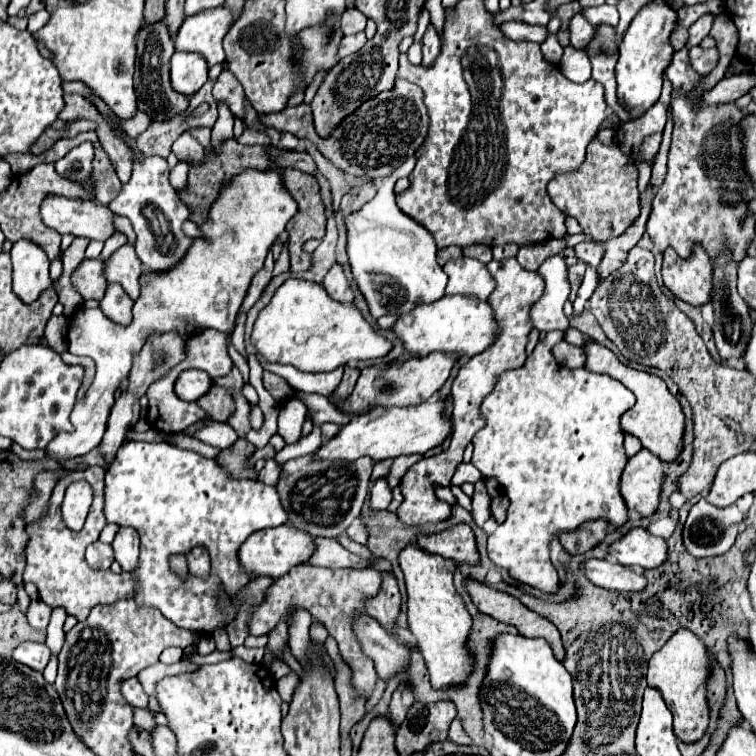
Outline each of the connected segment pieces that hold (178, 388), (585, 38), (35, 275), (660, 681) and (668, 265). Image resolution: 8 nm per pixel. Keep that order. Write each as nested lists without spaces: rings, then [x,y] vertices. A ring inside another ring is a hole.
[[[187,370],[181,372],[177,382],[175,382],[175,392],[179,398],[195,402],[199,396],[203,396],[211,386],[211,378],[209,374],[201,372],[201,370]]]
[[[575,14],[569,20],[569,34],[571,34],[571,44],[575,48],[585,48],[587,42],[593,38],[595,28],[581,14]]]
[[[29,240],[15,242],[11,248],[13,262],[13,292],[21,302],[31,304],[39,294],[51,286],[49,258],[41,246]]]
[[[679,628],[667,640],[667,644],[661,650],[657,650],[649,660],[647,684],[661,690],[663,700],[673,714],[673,730],[677,738],[683,742],[699,740],[709,724],[707,688],[705,688],[707,668],[709,668],[709,660],[705,646],[689,628]]]
[[[693,246],[693,256],[679,258],[673,248],[663,252],[663,282],[683,302],[701,306],[711,298],[711,260],[701,246]]]

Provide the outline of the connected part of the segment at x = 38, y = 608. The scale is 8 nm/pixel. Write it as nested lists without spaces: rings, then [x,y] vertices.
[[[38,594],[30,596],[30,600],[31,603],[26,614],[28,622],[47,626],[49,618],[51,618],[52,608],[45,606],[45,603],[39,598]]]

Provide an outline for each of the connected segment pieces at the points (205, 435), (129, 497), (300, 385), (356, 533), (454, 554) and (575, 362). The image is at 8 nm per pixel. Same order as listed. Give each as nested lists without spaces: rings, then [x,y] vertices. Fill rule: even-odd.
[[[211,422],[209,426],[195,432],[195,438],[199,438],[205,444],[217,446],[217,448],[229,448],[237,440],[237,432],[229,426],[229,422],[225,422],[225,424]]]
[[[129,442],[119,448],[115,462],[107,468],[105,474],[105,518],[107,522],[115,522],[119,526],[131,526],[141,536],[141,552],[139,564],[131,572],[135,578],[135,594],[133,600],[139,606],[155,606],[159,608],[171,622],[179,628],[197,630],[211,634],[217,626],[229,624],[235,618],[235,606],[221,614],[217,608],[217,584],[223,584],[229,598],[239,592],[253,576],[241,570],[237,562],[239,546],[257,530],[281,526],[287,522],[287,514],[279,502],[279,494],[275,486],[267,486],[261,480],[233,480],[227,472],[211,458],[205,458],[191,450],[181,450],[169,442]],[[203,544],[209,548],[211,554],[211,576],[209,580],[199,580],[189,576],[187,582],[181,582],[169,570],[169,556],[171,554],[185,554],[193,546]]]
[[[256,354],[256,357],[265,370],[283,376],[295,390],[306,393],[317,393],[323,394],[323,396],[329,396],[329,394],[339,386],[341,376],[343,376],[343,368],[335,368],[333,372],[323,374],[304,373],[297,370],[297,368],[293,368],[293,366],[269,364],[269,362],[265,362],[265,359],[259,354]]]
[[[359,518],[349,526],[347,536],[349,536],[351,540],[359,542],[359,544],[365,544],[365,542],[367,542],[367,530],[361,526],[361,520],[359,520]]]
[[[455,524],[453,530],[443,530],[435,534],[419,534],[417,546],[427,552],[441,554],[443,558],[451,558],[457,564],[479,562],[479,554],[475,548],[475,534],[469,524]]]
[[[563,340],[563,344],[560,344],[560,348],[553,348],[553,356],[559,362],[559,364],[566,365],[568,363],[569,368],[576,369],[585,365],[585,353],[582,348],[573,346]]]

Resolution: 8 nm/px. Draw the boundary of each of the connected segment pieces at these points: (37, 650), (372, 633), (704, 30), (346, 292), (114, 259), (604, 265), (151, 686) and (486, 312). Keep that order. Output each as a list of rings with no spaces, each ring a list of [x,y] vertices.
[[[23,642],[13,650],[13,660],[25,666],[31,666],[33,670],[39,670],[39,672],[43,672],[43,668],[47,666],[49,656],[51,656],[51,650],[45,644],[37,644],[37,642]]]
[[[353,614],[353,632],[357,634],[363,654],[373,658],[375,670],[383,680],[407,668],[407,648],[397,644],[375,618],[367,614]]]
[[[705,14],[705,16],[701,16],[695,24],[691,24],[691,28],[689,28],[689,38],[687,38],[687,48],[693,48],[693,46],[697,46],[707,34],[709,34],[709,30],[711,30],[711,24],[713,24],[713,14]]]
[[[335,264],[327,272],[327,276],[323,278],[323,288],[337,302],[353,302],[353,292],[351,292],[349,282],[347,282],[347,278],[343,274],[343,268],[339,264]]]
[[[123,244],[117,252],[113,252],[107,260],[103,260],[103,266],[105,266],[105,280],[107,284],[121,284],[125,288],[125,292],[137,300],[139,296],[139,274],[143,270],[143,262],[137,258],[137,252],[135,252],[135,246],[129,246]]]
[[[649,184],[647,190],[641,194],[641,214],[637,218],[637,222],[633,222],[633,226],[617,236],[617,238],[611,238],[605,246],[605,256],[599,264],[599,274],[601,274],[601,280],[605,276],[609,276],[613,270],[617,270],[623,262],[625,262],[625,256],[627,256],[627,250],[633,248],[637,244],[637,240],[643,236],[643,234],[637,234],[637,232],[645,232],[645,222],[649,218],[649,208],[651,208],[651,200],[653,200],[653,194],[655,194],[655,188]]]
[[[157,662],[157,664],[141,670],[141,674],[139,674],[137,678],[139,678],[143,690],[145,690],[149,696],[155,696],[155,684],[157,684],[159,680],[163,680],[165,676],[181,674],[181,672],[185,672],[185,670],[195,670],[195,668],[197,668],[197,666],[191,664],[191,662],[177,662],[177,664],[171,664],[171,666]]]
[[[443,296],[437,302],[421,304],[415,310],[401,314],[391,330],[409,354],[427,356],[431,352],[447,352],[457,354],[459,358],[471,358],[483,352],[493,342],[497,324],[493,310],[487,302],[463,296]]]

